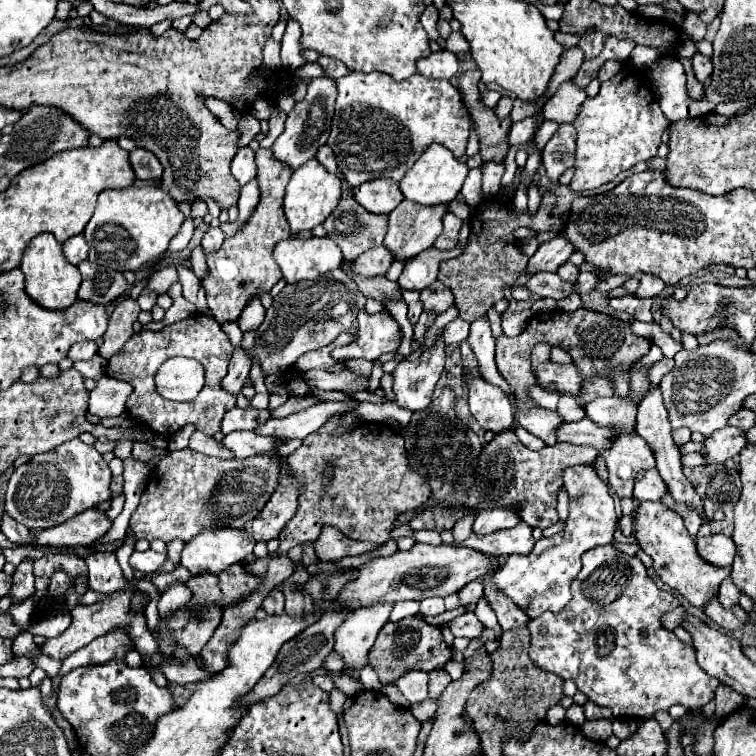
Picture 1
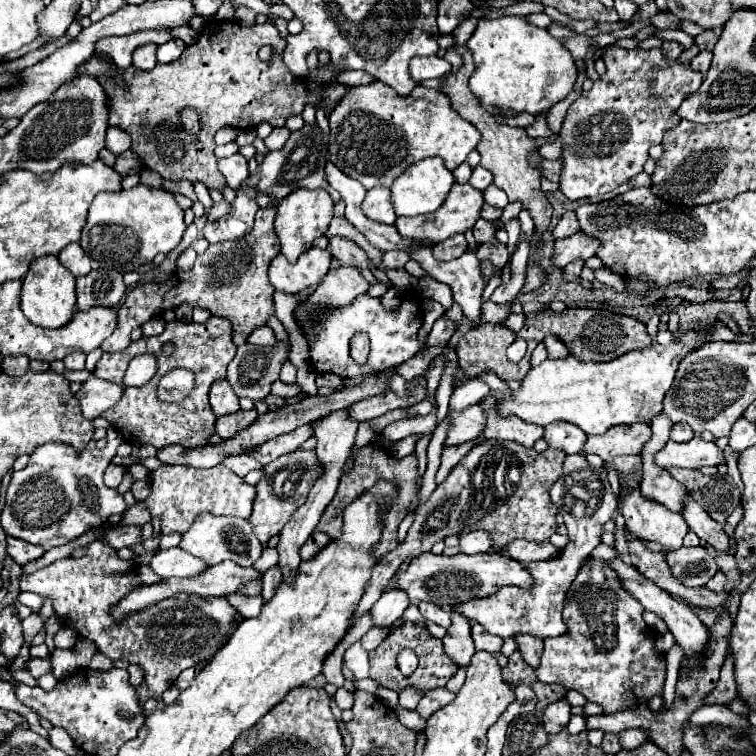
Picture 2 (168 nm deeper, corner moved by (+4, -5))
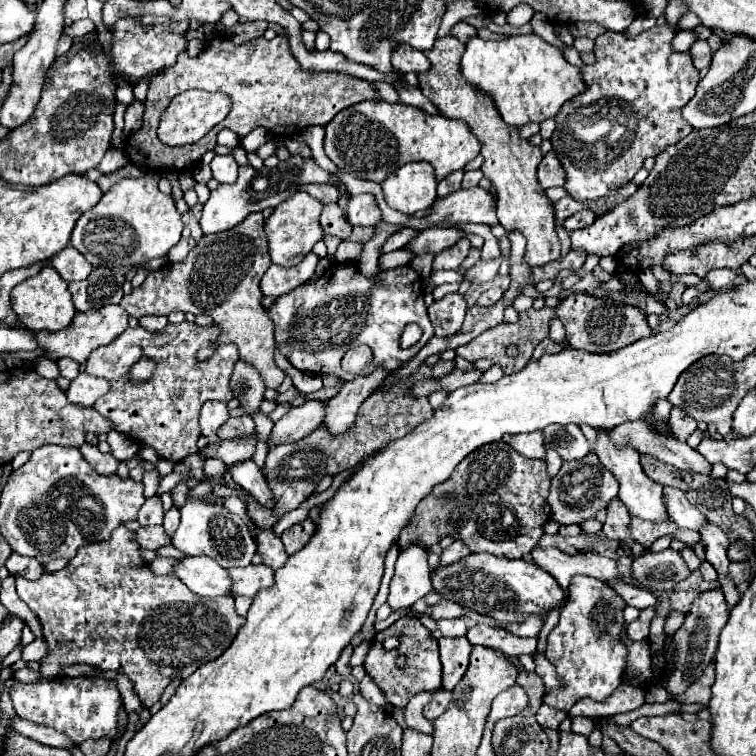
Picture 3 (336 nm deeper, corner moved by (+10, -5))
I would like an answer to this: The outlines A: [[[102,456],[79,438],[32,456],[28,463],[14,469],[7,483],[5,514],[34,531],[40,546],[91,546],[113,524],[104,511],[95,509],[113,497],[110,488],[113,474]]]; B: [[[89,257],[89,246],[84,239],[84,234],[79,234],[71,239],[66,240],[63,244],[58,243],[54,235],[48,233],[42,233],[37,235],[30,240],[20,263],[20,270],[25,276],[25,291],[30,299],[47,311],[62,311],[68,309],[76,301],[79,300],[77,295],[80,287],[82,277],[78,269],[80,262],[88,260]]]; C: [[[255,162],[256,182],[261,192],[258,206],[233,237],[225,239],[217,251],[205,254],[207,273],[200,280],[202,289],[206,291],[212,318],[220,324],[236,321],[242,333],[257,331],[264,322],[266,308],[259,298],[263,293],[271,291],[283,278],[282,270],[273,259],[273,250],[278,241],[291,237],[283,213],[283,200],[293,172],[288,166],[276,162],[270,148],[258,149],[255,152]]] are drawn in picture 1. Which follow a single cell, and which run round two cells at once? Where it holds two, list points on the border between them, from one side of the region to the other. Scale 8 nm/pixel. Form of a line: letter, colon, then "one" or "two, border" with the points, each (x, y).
A: two, border (94, 508), (88, 508), (49, 529), (36, 529), (34, 531)
B: two, border (62, 244), (62, 254), (76, 266)
C: two, border (258, 298), (254, 297), (248, 303), (237, 321)

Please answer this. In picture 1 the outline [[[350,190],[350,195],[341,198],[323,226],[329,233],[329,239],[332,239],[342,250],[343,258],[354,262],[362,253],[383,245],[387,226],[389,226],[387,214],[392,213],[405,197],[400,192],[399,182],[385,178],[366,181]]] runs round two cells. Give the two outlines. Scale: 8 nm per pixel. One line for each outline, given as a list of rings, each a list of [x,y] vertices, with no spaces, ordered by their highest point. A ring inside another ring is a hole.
[[[374,179],[350,189],[350,195],[373,214],[390,214],[405,199],[400,192],[399,182],[392,179]]]
[[[344,196],[323,226],[340,250],[343,258],[354,262],[357,256],[383,245],[389,219],[387,214],[369,213],[353,196]]]

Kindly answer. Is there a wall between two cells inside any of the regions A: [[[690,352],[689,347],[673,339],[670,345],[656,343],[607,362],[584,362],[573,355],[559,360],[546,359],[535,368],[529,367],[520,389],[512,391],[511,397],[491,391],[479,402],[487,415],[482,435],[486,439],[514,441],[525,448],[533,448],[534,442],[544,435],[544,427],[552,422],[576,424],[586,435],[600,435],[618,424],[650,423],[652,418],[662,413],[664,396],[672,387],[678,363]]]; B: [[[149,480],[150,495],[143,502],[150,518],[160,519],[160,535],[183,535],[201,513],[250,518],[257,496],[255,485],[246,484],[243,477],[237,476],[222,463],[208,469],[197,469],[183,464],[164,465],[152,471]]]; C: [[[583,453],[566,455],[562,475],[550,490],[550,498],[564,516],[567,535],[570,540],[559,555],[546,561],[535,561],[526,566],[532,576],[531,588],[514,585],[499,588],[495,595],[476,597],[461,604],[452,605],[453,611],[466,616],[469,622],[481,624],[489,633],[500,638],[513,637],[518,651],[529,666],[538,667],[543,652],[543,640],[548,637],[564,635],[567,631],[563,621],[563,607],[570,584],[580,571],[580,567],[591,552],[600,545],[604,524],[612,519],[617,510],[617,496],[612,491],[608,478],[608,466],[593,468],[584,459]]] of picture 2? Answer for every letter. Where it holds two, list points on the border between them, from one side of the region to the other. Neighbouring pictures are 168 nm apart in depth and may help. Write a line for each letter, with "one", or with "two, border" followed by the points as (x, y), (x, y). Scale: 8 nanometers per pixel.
A: two, border (489, 395), (496, 401), (496, 410), (499, 414), (515, 414), (526, 422), (543, 427)
B: one
C: two, border (512, 636), (519, 632), (525, 632), (535, 635), (542, 640)

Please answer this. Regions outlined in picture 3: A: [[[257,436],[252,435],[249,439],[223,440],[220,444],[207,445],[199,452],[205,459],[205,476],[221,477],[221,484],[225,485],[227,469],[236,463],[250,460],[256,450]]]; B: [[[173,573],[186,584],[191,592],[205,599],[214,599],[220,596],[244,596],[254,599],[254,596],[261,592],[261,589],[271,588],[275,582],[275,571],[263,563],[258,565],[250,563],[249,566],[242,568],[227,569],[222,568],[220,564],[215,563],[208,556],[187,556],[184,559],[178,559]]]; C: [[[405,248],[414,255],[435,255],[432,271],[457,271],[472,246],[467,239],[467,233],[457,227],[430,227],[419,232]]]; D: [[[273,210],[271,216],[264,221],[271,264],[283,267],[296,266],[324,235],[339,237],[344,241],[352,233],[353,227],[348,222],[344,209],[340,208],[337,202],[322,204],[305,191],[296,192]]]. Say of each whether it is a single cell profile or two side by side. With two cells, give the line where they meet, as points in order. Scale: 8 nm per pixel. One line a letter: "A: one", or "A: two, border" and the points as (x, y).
A: two, border (205, 459), (207, 457), (217, 457), (228, 467)
B: two, border (229, 569), (232, 583), (233, 596)
C: two, border (466, 239), (459, 239), (435, 255)
D: two, border (323, 204), (318, 220), (325, 234)

